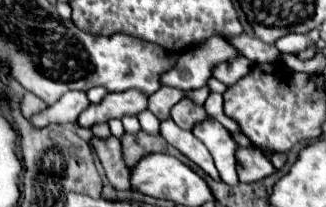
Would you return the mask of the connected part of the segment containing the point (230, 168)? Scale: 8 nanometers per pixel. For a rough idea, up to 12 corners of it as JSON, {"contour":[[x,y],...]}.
{"contour":[[213,118],[193,128],[207,146],[219,178],[239,184],[235,172],[237,144]]}

